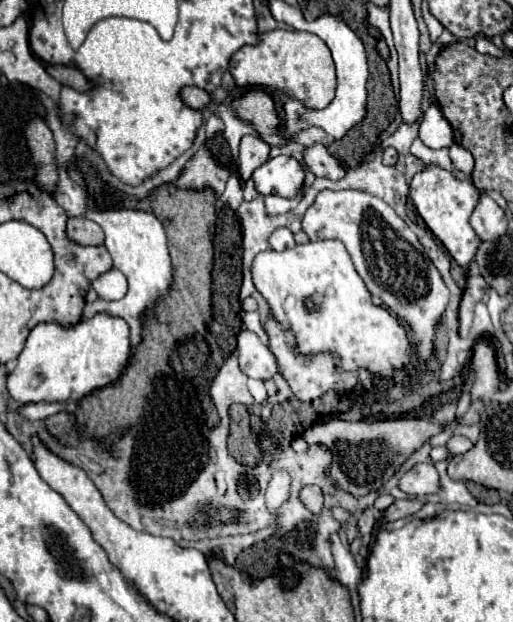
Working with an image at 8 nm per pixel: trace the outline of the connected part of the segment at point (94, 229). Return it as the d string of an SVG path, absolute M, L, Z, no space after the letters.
M70 217L66 225L66 233L72 241L80 245L102 245L104 233L98 223L86 219L86 217Z

